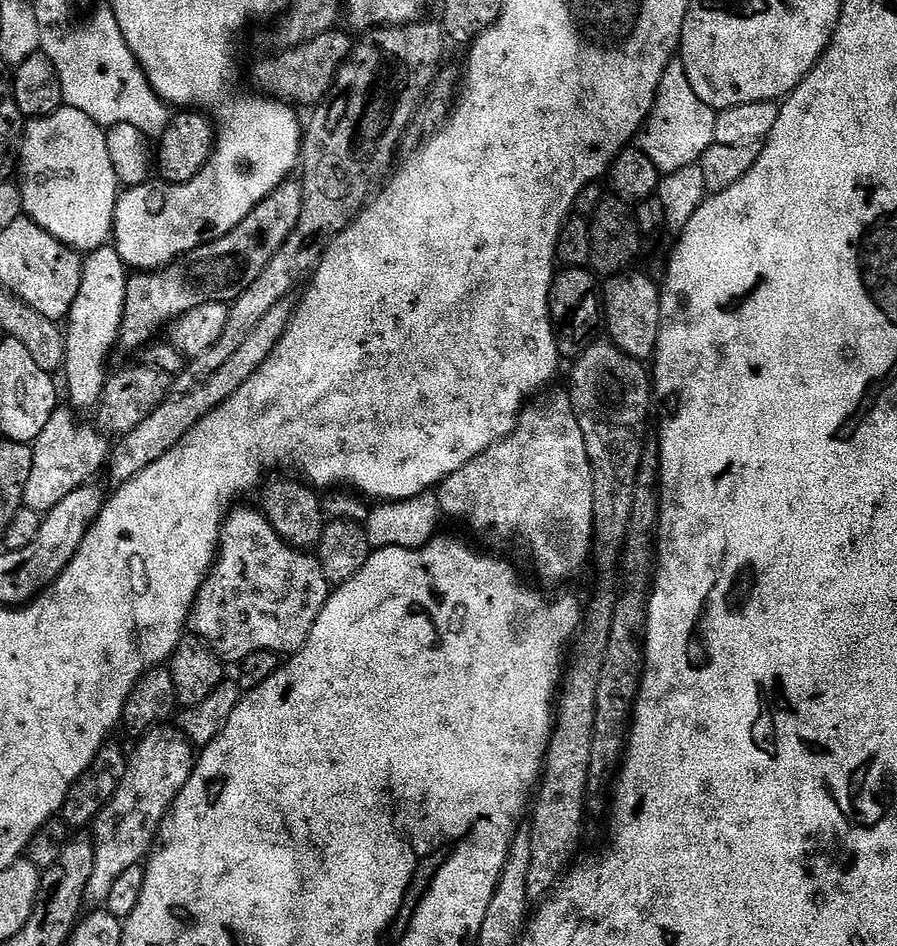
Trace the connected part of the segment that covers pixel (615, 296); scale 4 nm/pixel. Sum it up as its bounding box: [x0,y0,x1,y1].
[602,274,660,362]

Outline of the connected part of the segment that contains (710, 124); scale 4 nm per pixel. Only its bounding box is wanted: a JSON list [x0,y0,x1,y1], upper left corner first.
[638,58,717,174]

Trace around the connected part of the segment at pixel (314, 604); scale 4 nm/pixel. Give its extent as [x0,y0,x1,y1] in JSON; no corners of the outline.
[187,508,329,662]

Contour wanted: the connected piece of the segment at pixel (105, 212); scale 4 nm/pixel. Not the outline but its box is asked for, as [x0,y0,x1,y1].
[18,106,122,254]

